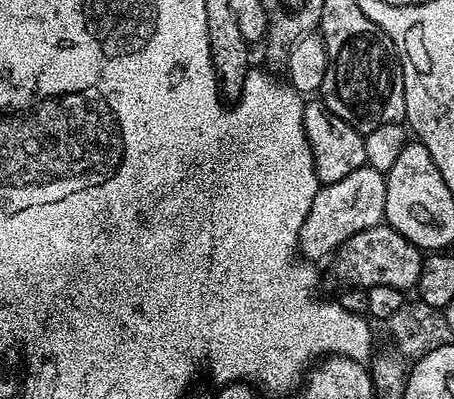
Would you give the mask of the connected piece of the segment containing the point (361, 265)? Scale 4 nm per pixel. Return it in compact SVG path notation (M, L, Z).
M387 224L366 228L350 236L350 240L343 242L339 250L335 251L335 258L336 274L349 287L389 286L405 292L415 287L424 263L422 251Z

